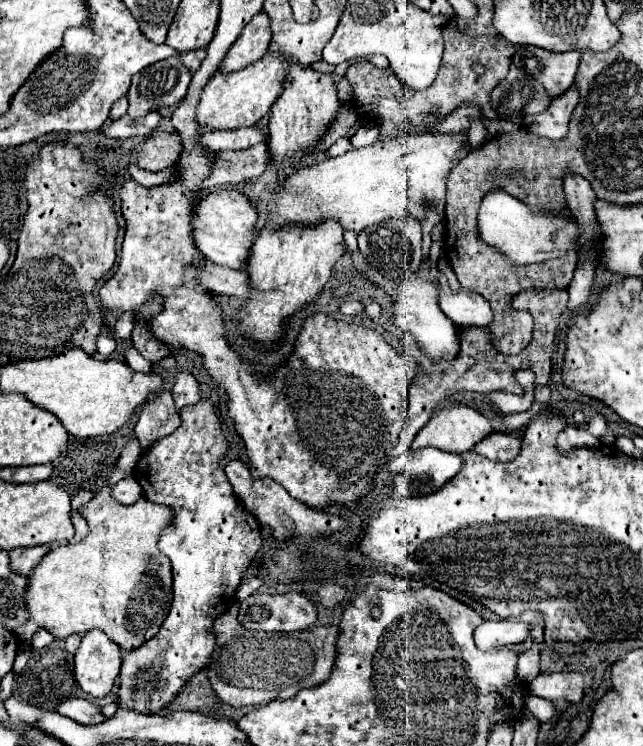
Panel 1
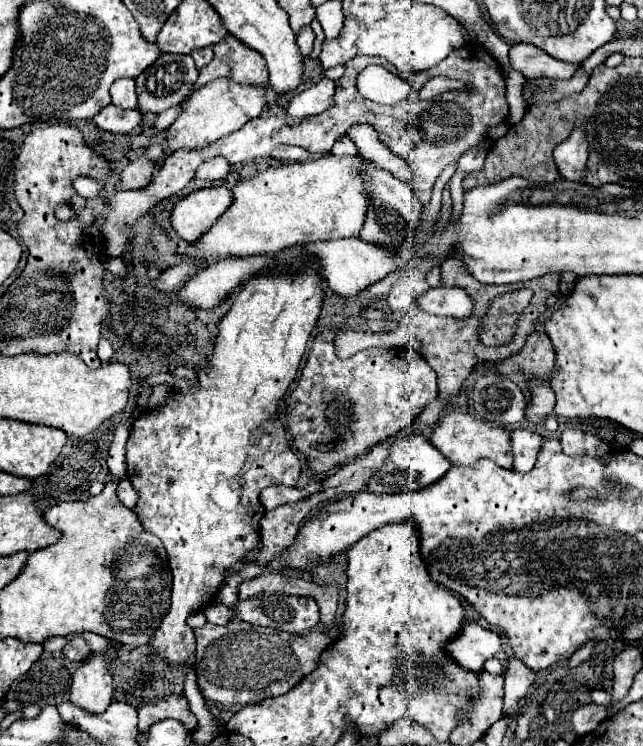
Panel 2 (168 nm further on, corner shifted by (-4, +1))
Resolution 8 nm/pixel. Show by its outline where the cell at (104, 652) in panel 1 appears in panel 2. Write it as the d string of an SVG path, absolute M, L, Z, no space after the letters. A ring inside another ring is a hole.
M116 651L108 655L90 655L74 673L70 685L70 701L86 713L100 715L112 699L110 661Z

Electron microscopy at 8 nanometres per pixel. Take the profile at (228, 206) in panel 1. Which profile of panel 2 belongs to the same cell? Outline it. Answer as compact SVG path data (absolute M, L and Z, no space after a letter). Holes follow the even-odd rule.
M226 187L196 189L174 203L170 211L172 229L180 239L194 243L216 223L216 219L230 207L230 203L232 193Z

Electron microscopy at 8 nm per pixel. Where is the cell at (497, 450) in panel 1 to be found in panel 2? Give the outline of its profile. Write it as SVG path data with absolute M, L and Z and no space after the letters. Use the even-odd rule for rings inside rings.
M516 429L512 431L512 453L514 453L514 469L520 473L532 471L536 465L536 455L540 453L544 439L538 433Z

